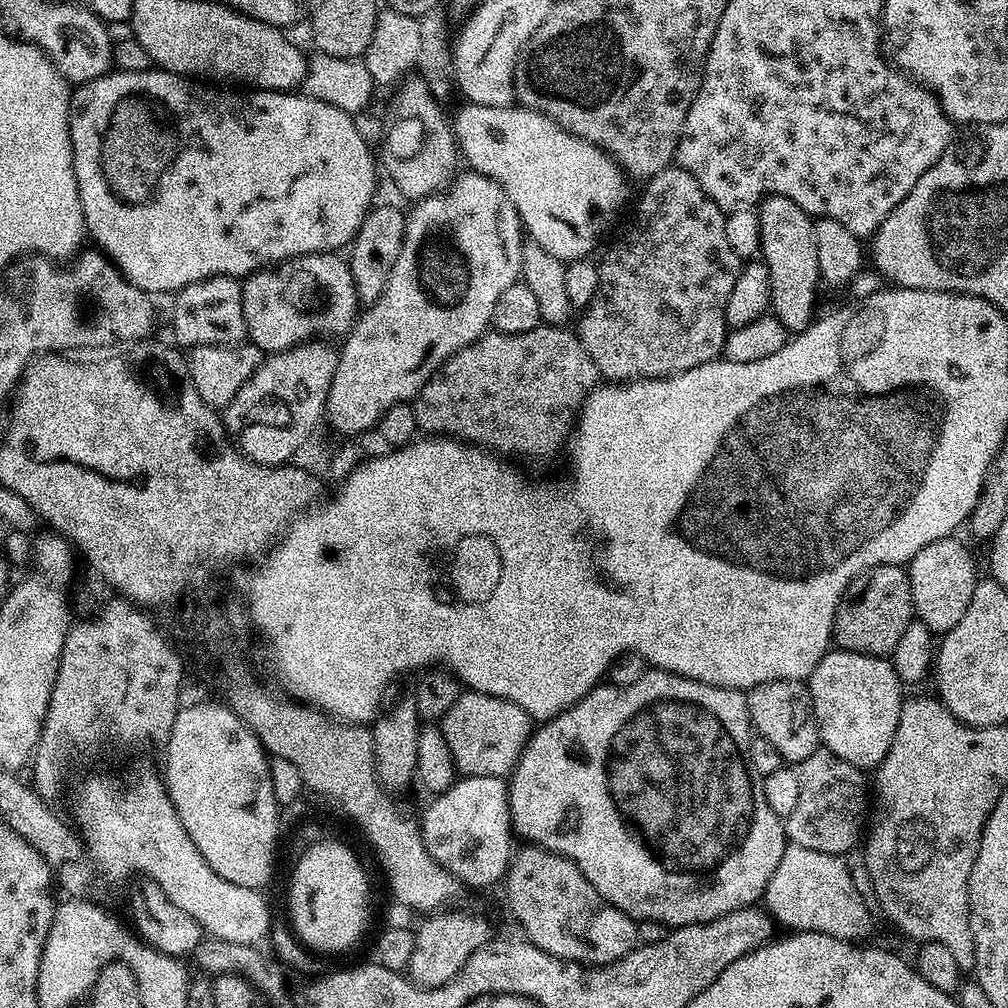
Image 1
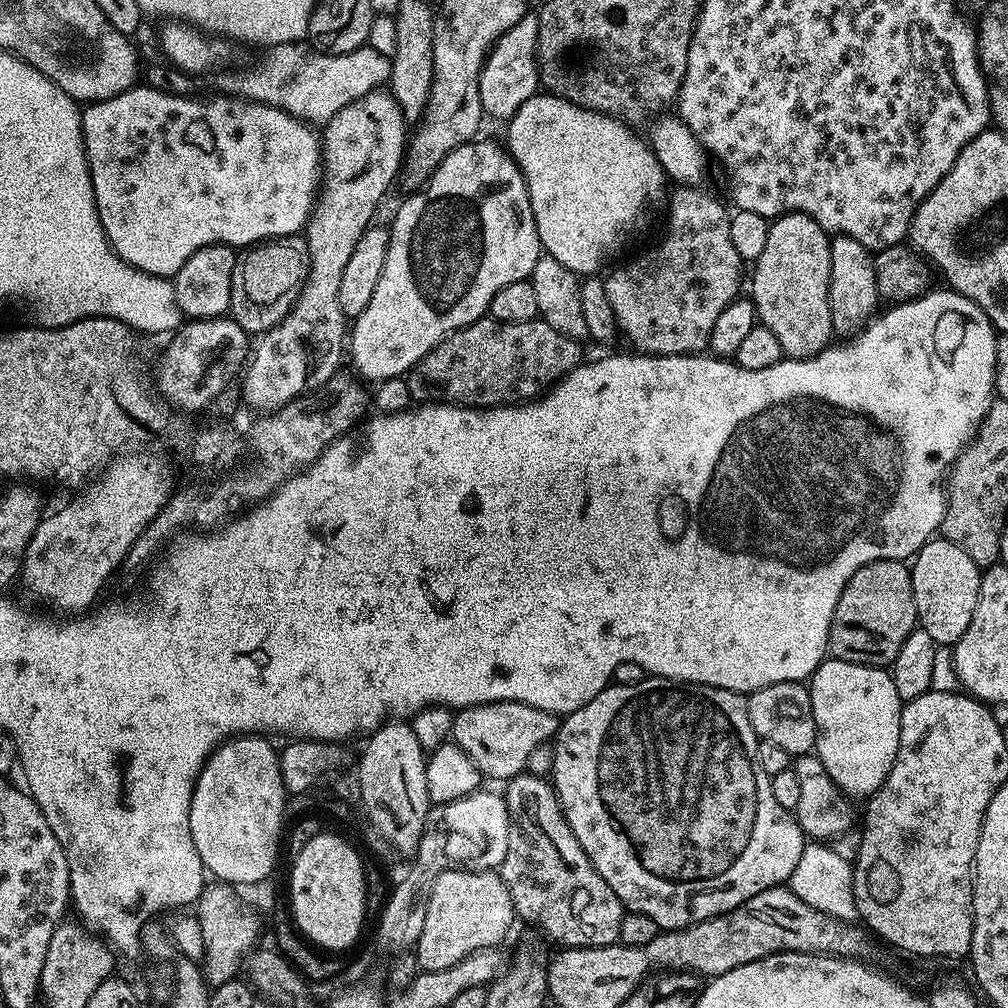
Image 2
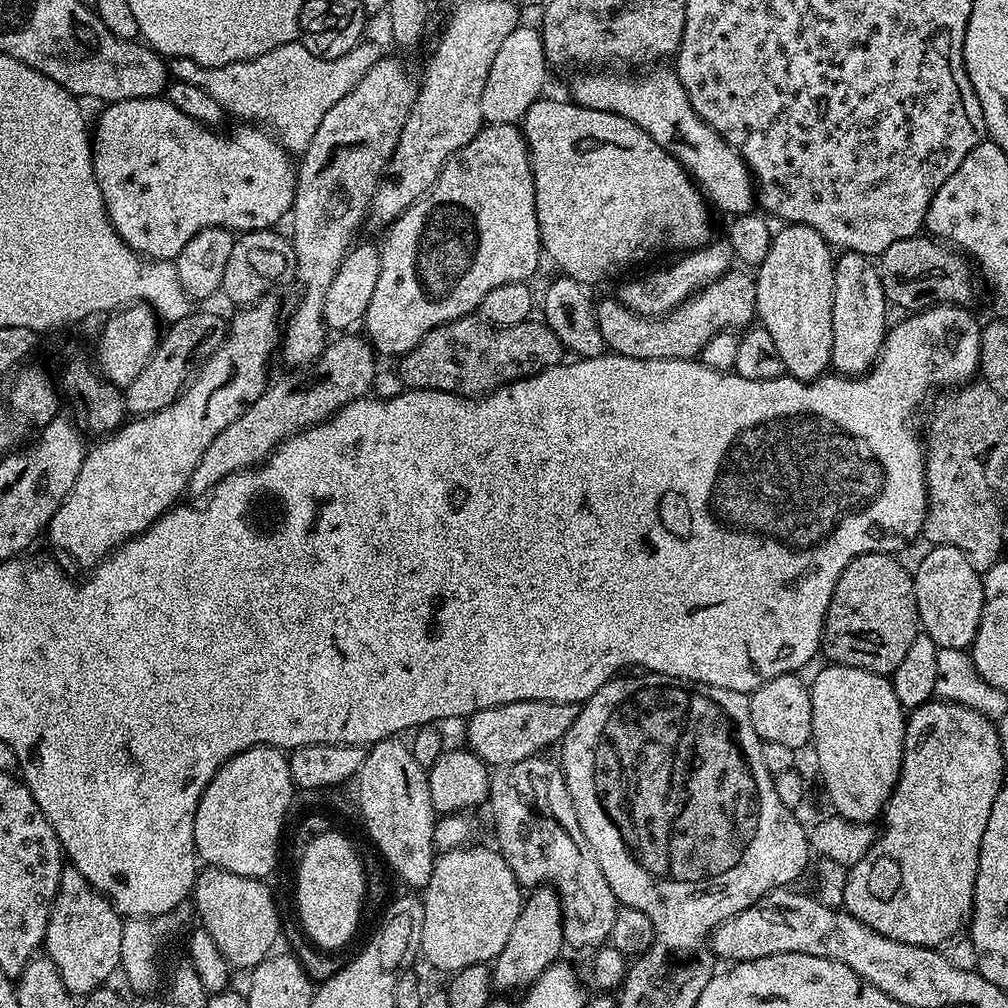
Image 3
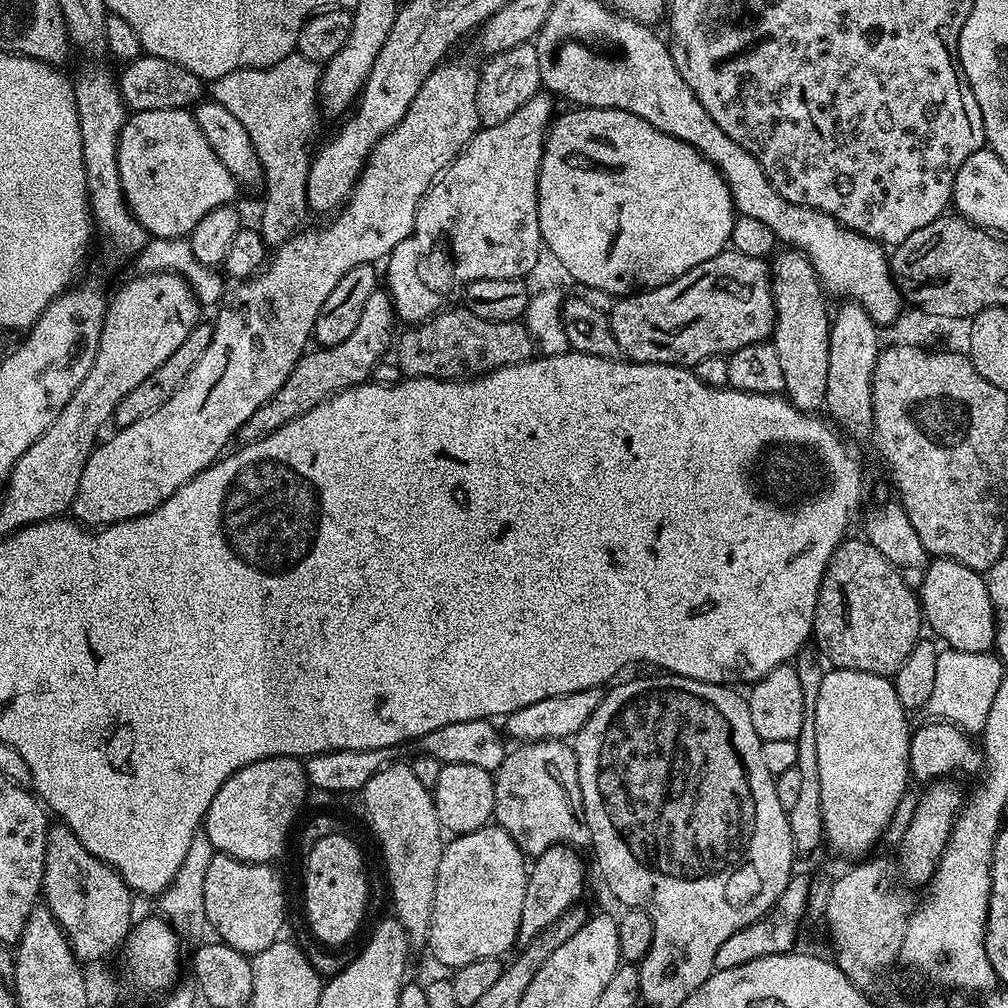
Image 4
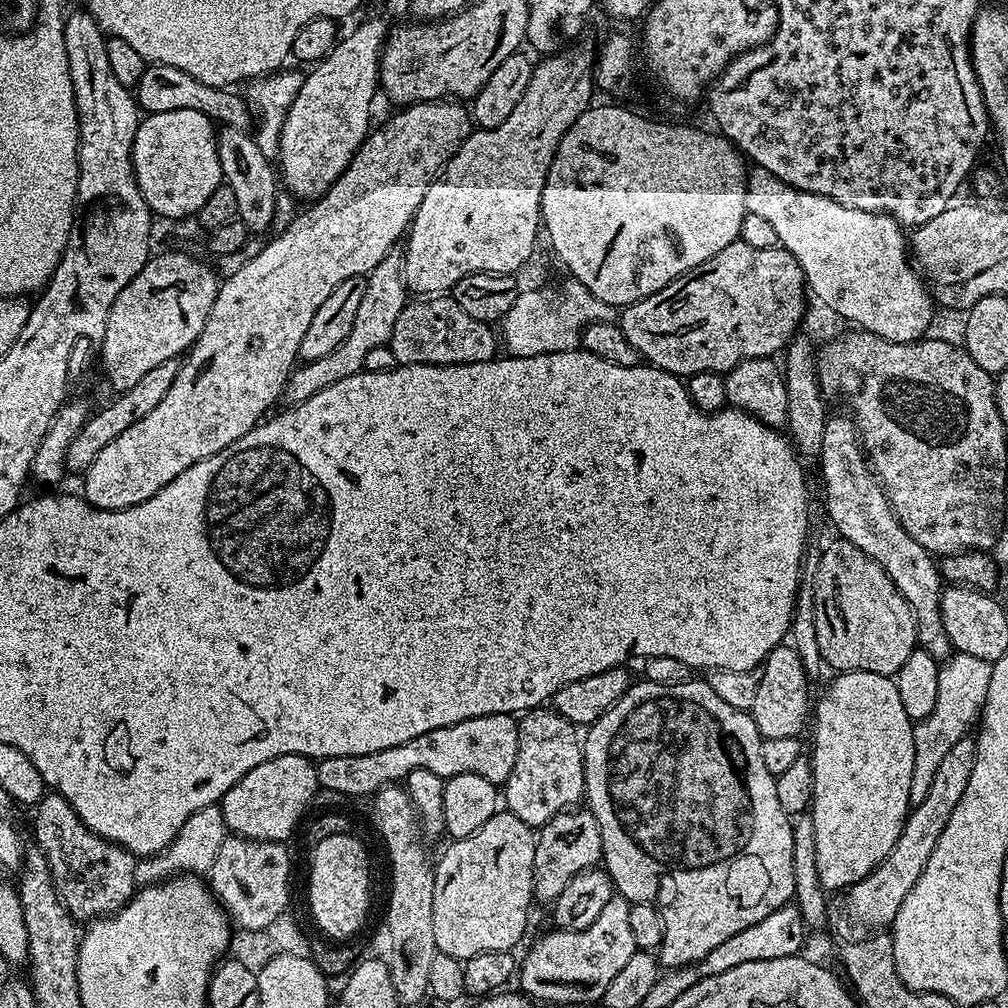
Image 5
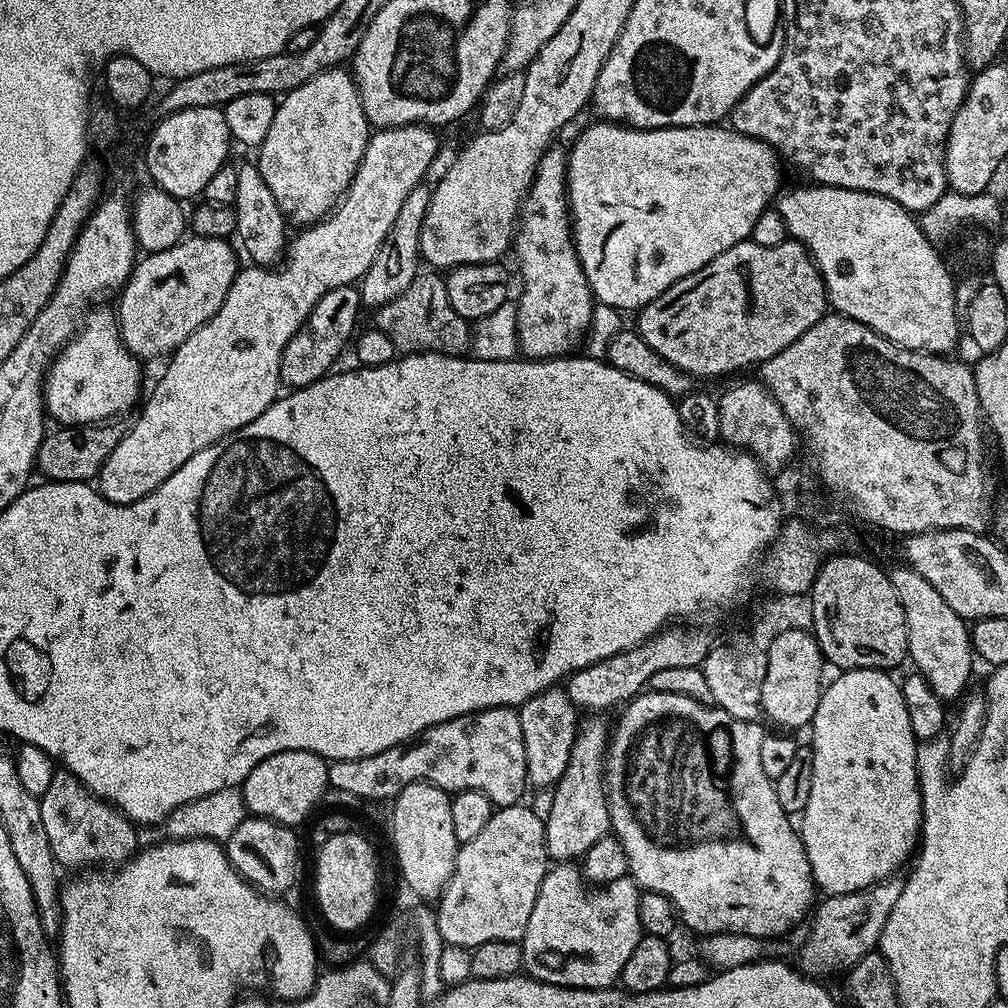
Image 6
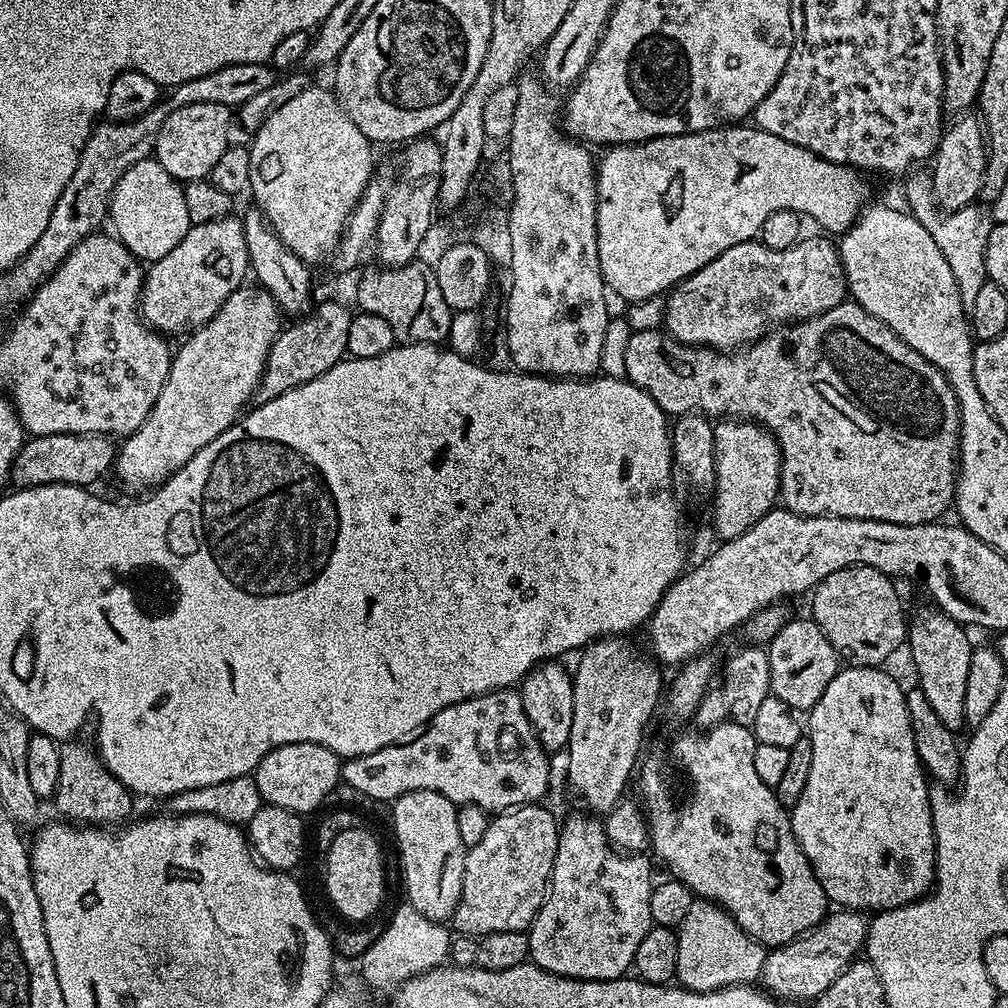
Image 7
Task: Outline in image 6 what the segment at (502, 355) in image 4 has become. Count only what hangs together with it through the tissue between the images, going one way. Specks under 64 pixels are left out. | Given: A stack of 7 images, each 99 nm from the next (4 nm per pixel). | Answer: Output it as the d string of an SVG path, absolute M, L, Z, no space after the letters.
M421 271L414 282L410 282L410 286L398 294L398 298L375 309L375 327L384 331L390 342L394 342L397 353L437 352L447 356L464 356L469 351L472 343L469 321L463 320L458 310L450 306L444 281L445 277L435 271Z

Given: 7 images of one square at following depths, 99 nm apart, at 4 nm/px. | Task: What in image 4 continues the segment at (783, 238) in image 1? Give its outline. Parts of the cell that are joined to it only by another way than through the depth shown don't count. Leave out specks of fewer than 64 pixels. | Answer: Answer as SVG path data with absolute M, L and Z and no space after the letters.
M783 250L775 253L770 264L772 273L772 297L776 299L776 324L772 327L770 342L778 350L784 379L783 395L795 408L809 414L816 414L824 408L826 394L826 370L830 367L830 308L824 305L826 293L816 277L814 266L807 255L799 250Z

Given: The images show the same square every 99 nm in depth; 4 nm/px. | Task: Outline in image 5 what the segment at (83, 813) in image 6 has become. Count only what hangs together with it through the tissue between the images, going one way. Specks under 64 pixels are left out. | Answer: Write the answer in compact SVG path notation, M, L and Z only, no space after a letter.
M49 791L42 797L34 812L36 821L32 824L32 832L36 835L35 845L46 854L54 886L72 917L77 922L91 922L125 908L138 891L134 878L137 857L120 844L91 832L82 818L78 818L74 806L57 792Z

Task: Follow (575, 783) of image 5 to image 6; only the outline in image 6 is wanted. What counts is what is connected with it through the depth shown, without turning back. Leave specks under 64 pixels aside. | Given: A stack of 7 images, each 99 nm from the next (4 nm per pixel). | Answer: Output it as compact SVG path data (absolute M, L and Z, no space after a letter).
M553 686L534 694L524 704L519 705L522 722L522 742L526 746L526 770L528 783L545 790L551 789L562 778L566 764L570 762L572 747L576 741L578 709L570 702L563 687Z

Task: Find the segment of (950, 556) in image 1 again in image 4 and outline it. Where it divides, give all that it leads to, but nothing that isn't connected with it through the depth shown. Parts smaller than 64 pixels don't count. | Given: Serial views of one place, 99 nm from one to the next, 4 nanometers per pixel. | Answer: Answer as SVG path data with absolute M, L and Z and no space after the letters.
M933 559L924 572L924 581L918 589L923 619L937 632L935 635L954 651L987 652L996 643L996 619L990 602L987 579L973 568L962 566L957 560Z

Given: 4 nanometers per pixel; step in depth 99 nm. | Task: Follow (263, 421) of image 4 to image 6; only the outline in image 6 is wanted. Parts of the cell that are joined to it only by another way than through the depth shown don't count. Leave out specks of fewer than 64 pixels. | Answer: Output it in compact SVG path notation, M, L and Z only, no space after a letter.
M424 186L406 194L406 202L402 202L402 210L398 210L398 218L394 218L394 226L390 230L388 240L382 242L374 262L370 262L370 270L366 270L364 279L359 281L360 303L365 309L375 310L398 298L398 294L402 294L402 290L406 290L421 271L420 235L431 197L431 191Z

